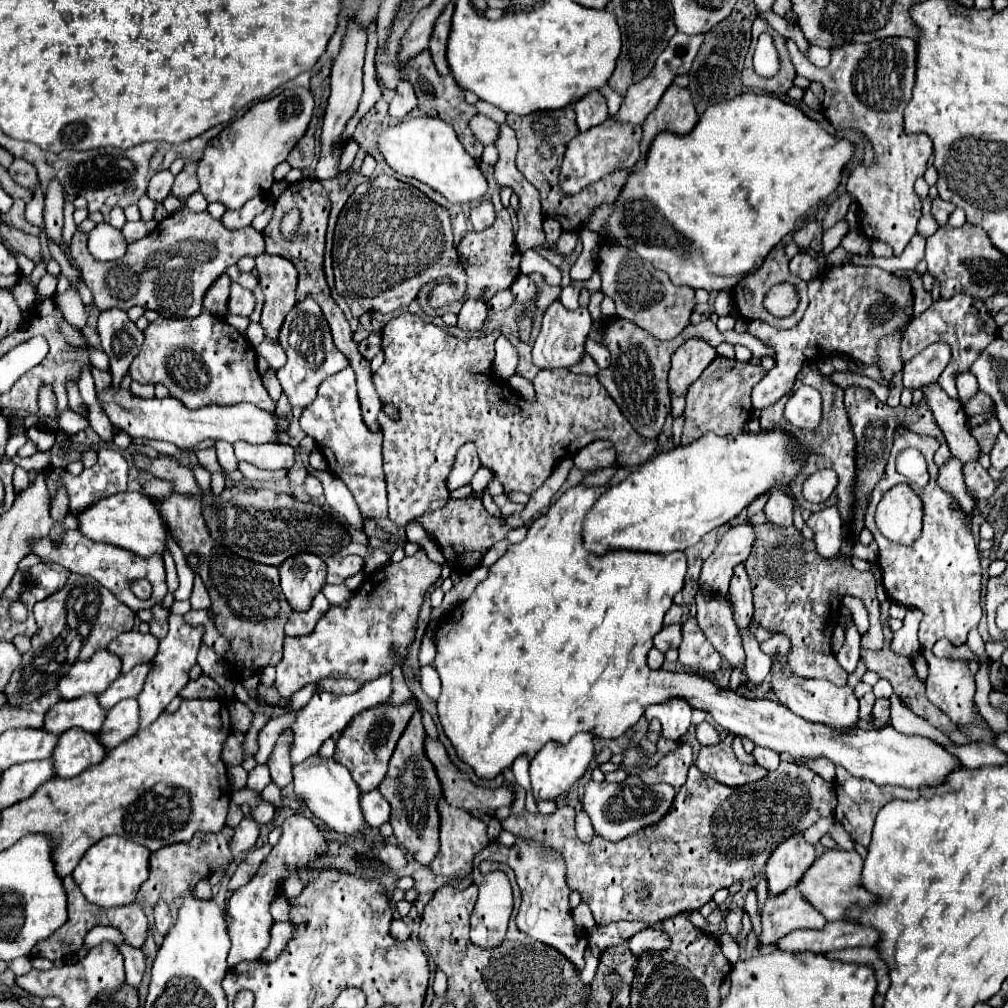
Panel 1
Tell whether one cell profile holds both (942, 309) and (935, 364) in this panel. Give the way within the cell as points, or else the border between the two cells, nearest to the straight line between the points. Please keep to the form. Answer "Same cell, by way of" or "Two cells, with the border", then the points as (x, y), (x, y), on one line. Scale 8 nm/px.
Two cells, with the border (904, 363), (911, 360), (913, 356), (923, 352), (931, 344), (939, 342), (949, 344), (952, 354), (951, 361), (943, 370), (936, 383)

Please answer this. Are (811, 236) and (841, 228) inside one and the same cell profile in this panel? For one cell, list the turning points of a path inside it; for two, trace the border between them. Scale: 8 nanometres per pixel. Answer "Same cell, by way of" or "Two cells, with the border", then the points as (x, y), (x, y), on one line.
Two cells, with the border (821, 256), (821, 253), (823, 251), (822, 235), (824, 234), (824, 230)

